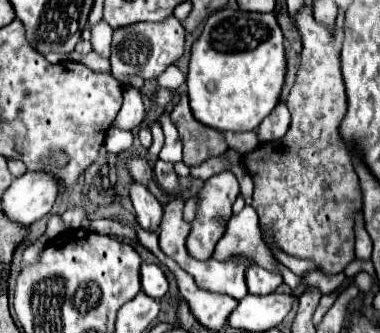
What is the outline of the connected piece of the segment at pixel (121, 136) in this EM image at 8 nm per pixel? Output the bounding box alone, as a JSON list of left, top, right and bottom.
[105,128,133,152]

